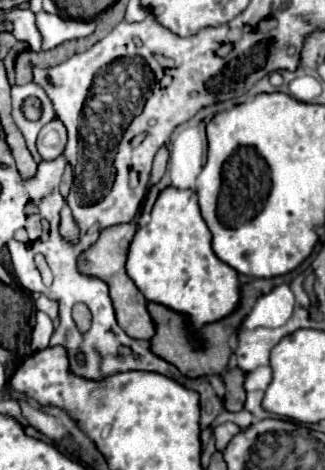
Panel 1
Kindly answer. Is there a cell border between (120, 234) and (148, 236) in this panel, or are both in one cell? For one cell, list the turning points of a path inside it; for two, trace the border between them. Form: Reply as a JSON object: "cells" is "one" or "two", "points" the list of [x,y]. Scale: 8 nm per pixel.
{"cells":"two","points":[[135,235],[129,247],[125,267],[128,276],[134,281],[134,284],[136,284],[136,286],[140,289],[140,292],[144,294],[147,301]]}

